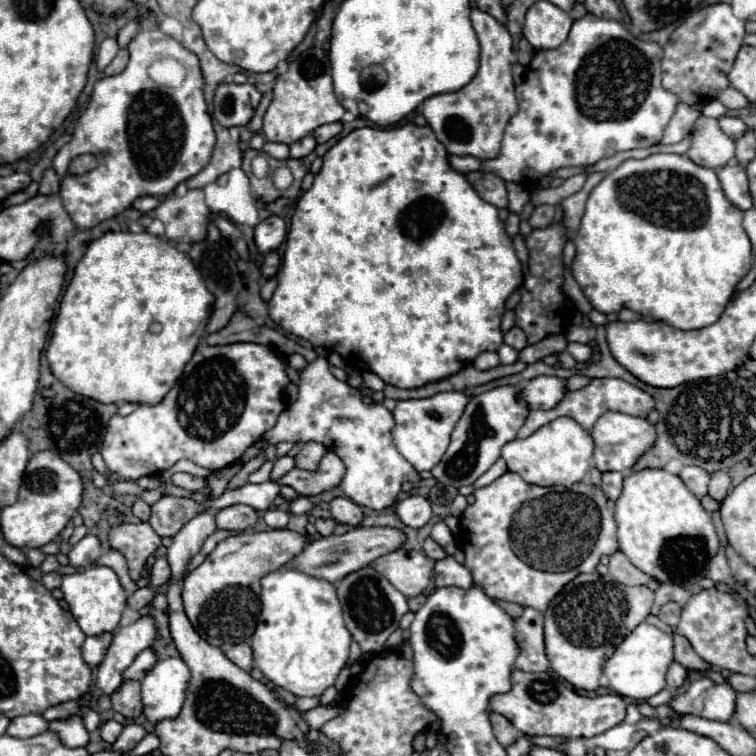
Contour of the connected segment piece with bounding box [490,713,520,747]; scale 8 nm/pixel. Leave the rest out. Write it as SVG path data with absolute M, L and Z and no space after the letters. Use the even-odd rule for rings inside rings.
M492 713L492 715L490 715L490 723L492 723L492 727L494 727L496 739L498 739L504 747L512 745L512 743L518 739L518 735L520 735L520 731L516 731L516 729L512 727L512 723L510 723L508 719L504 719L502 715Z

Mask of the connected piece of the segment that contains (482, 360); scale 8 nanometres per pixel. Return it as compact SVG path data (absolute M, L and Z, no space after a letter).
M480 353L474 361L472 361L472 367L478 369L478 371L486 371L486 369L492 369L496 367L500 361L498 361L498 355L496 353Z

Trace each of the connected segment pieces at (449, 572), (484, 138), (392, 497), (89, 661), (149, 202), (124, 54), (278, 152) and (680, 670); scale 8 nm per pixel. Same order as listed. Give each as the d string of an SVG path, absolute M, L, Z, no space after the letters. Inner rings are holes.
M446 557L440 559L436 565L436 575L434 575L434 583L436 587L446 587L446 585L456 585L456 587L472 587L472 575L470 571L458 563L454 557Z
M472 9L470 13L472 27L480 41L480 69L474 75L474 79L462 87L460 91L452 93L438 93L428 97L420 111L426 117L428 125L436 133L438 141L444 143L444 147L452 155L472 155L478 159L494 159L500 153L500 143L504 137L506 123L516 115L518 103L514 97L514 83L512 83L512 37L508 29L498 23L492 15L480 9ZM462 119L470 131L468 133L454 133L448 131L448 121Z
M316 357L304 371L300 371L300 395L294 401L294 405L290 405L278 419L276 427L272 431L268 431L256 445L258 447L266 447L276 445L280 441L290 441L290 443L306 443L306 441L316 441L322 443L326 449L334 451L342 463L346 465L346 475L340 483L340 489L346 497L350 497L354 503L370 507L374 511L384 511L388 507L392 507L398 501L398 495L402 493L402 485L404 483L418 483L420 475L418 471L398 453L396 445L394 445L394 437L392 431L396 427L394 421L394 413L388 411L382 403L370 403L366 405L360 399L360 391L350 387L344 381L338 381L332 373L330 373L330 365L326 357Z
M104 633L104 635L96 635L96 637L86 637L84 645L82 645L82 659L86 661L86 665L90 669L96 669L100 665L100 661L106 655L106 649L112 643L112 633Z
M146 195L146 197L140 197L140 199L136 199L136 203L134 203L134 207L136 207L138 211L142 211L142 213L148 213L148 211L156 209L158 205L160 205L158 197L152 197L152 195Z
M120 49L120 51L118 51L118 55L114 57L114 61L104 69L104 73L106 73L106 75L116 75L116 73L120 73L120 71L126 67L128 57L130 57L128 49Z
M266 141L264 147L262 147L262 151L264 151L266 155L274 157L274 159L288 159L288 157L290 157L290 149L288 149L288 145L284 145L284 143Z
M672 663L672 667L670 667L668 673L666 673L666 687L668 687L668 689L678 689L678 687L682 687L684 681L686 681L686 675L688 675L688 671L686 671L680 663Z

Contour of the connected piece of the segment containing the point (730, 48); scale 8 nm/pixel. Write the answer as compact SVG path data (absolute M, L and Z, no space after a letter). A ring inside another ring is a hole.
M716 3L716 5L706 5L696 11L692 11L670 35L670 41L664 47L664 57L662 57L662 83L666 89L674 91L678 97L684 97L682 101L694 107L704 107L708 101L702 99L714 99L724 87L728 87L728 71L732 69L732 63L736 59L738 49L742 47L744 39L744 21L740 21L734 13L732 7L726 3Z

